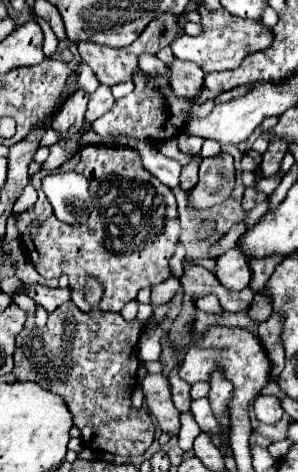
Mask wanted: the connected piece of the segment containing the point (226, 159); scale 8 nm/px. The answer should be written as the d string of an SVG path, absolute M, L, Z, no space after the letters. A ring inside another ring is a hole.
M228 154L204 158L200 164L200 180L196 190L188 194L192 206L202 212L208 206L222 204L234 188L234 160Z

